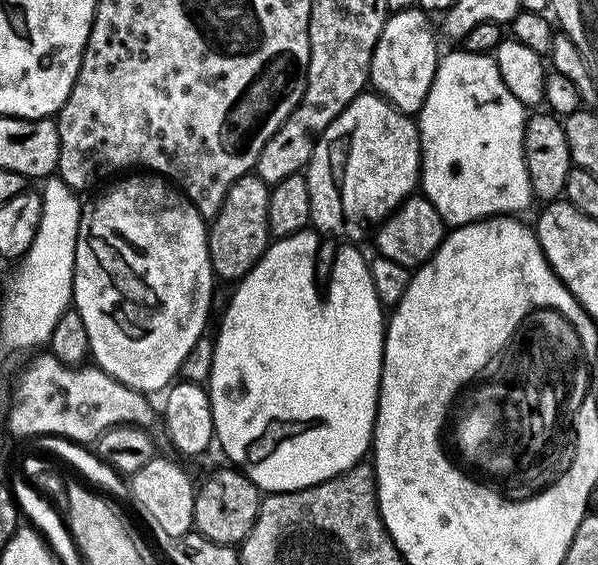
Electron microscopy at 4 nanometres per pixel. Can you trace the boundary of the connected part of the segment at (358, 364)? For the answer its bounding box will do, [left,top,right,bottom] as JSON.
[208,230,386,494]

